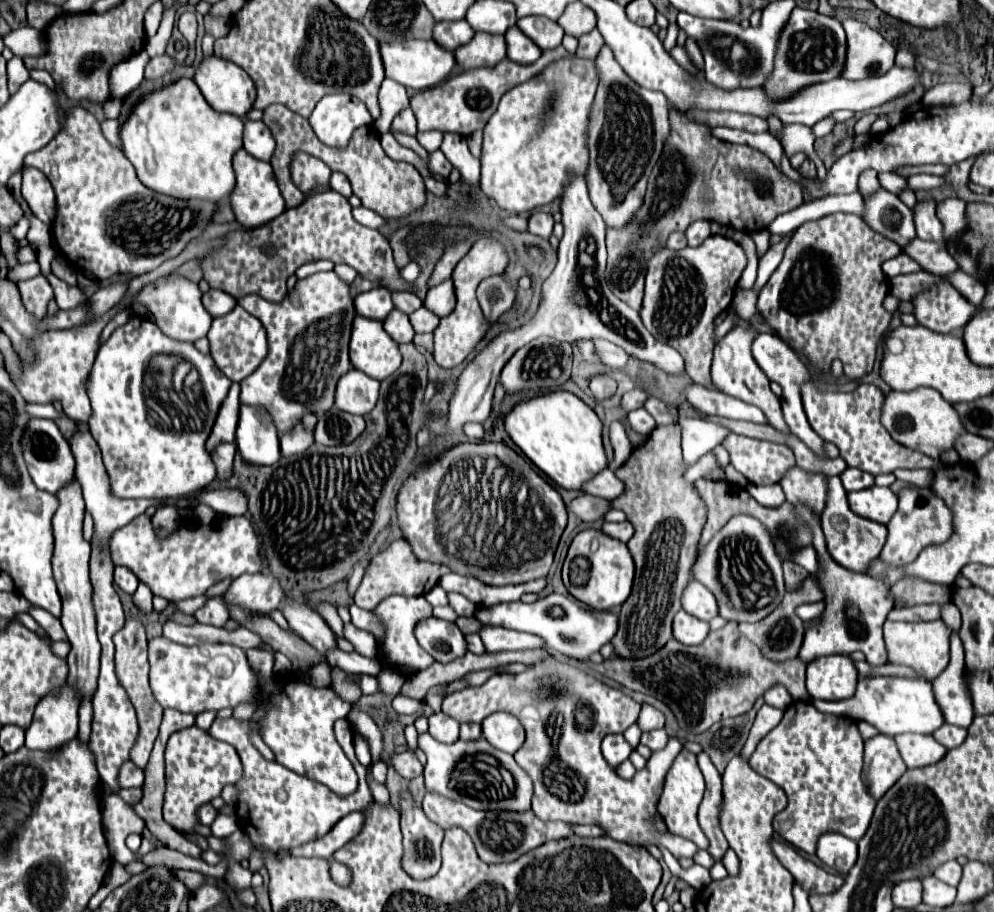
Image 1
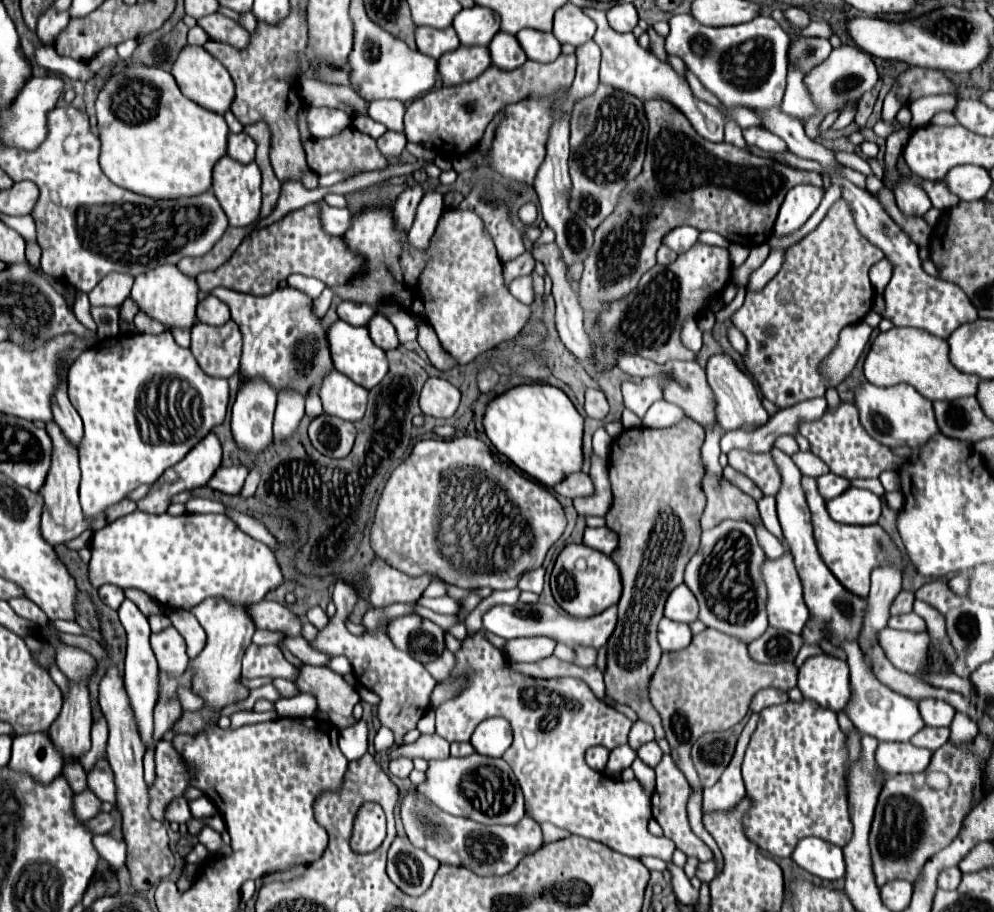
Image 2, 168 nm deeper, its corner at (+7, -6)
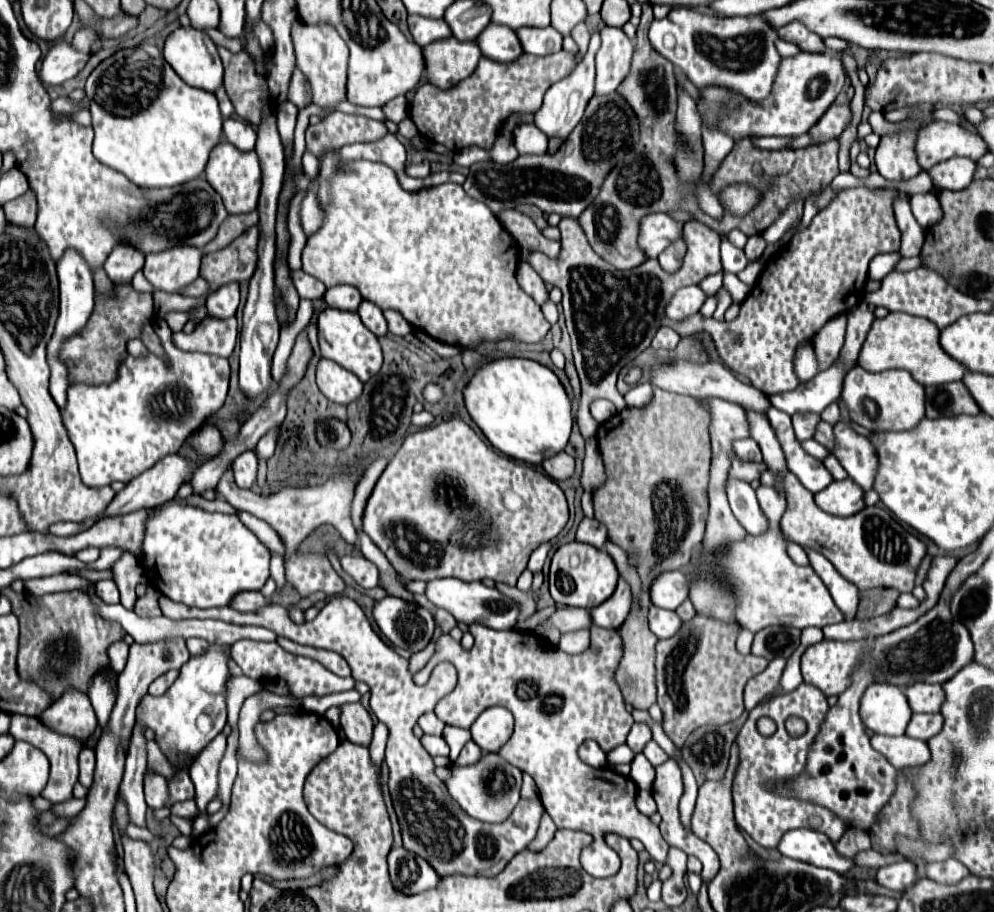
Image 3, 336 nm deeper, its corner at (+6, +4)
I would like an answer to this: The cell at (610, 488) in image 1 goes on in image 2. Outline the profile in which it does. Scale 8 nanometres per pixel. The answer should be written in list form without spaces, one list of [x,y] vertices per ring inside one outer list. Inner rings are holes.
[[[577,472],[573,476],[567,476],[561,484],[555,486],[555,492],[567,498],[579,498],[579,496],[593,496],[595,494],[595,486],[589,478],[589,474]]]

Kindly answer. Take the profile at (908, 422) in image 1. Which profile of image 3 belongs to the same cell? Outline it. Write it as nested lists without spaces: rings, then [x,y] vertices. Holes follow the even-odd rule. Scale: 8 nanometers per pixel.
[[[856,364],[844,378],[840,398],[848,408],[850,420],[870,432],[910,430],[924,418],[924,388],[914,382],[906,370],[886,370],[872,374]]]

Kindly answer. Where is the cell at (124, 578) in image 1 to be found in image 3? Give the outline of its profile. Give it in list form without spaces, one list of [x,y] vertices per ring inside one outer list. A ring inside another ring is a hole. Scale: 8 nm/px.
[[[100,580],[94,584],[94,590],[98,594],[98,598],[102,598],[102,602],[106,604],[118,604],[120,596],[118,596],[118,588],[112,580]]]

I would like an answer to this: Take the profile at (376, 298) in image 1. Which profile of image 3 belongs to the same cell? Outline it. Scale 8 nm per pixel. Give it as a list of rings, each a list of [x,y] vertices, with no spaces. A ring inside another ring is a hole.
[[[332,286],[324,292],[324,300],[330,308],[340,308],[340,310],[350,310],[354,312],[360,302],[362,302],[362,296],[360,292],[354,288],[354,286]]]

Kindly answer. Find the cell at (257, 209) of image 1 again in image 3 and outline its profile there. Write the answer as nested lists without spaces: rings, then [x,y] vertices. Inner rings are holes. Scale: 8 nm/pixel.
[[[220,142],[212,152],[206,164],[206,180],[208,184],[222,196],[222,202],[228,214],[248,214],[256,210],[258,194],[260,194],[260,162],[254,152],[238,152],[230,142]]]

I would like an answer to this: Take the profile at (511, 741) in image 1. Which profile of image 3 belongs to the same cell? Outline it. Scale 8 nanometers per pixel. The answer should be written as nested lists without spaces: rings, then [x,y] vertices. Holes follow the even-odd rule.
[[[488,708],[472,724],[472,740],[486,752],[498,752],[512,736],[514,716],[506,708]]]

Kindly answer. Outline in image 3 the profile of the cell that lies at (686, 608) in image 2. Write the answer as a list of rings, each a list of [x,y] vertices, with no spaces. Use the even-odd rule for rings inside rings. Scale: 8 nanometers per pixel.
[[[666,570],[650,580],[650,600],[654,606],[676,610],[686,598],[688,586],[680,570]]]

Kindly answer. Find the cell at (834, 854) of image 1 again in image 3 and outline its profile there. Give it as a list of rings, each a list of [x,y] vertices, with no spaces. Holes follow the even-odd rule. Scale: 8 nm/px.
[[[788,830],[778,842],[778,852],[800,862],[832,868],[840,874],[854,868],[854,862],[840,856],[830,838],[816,830]]]

